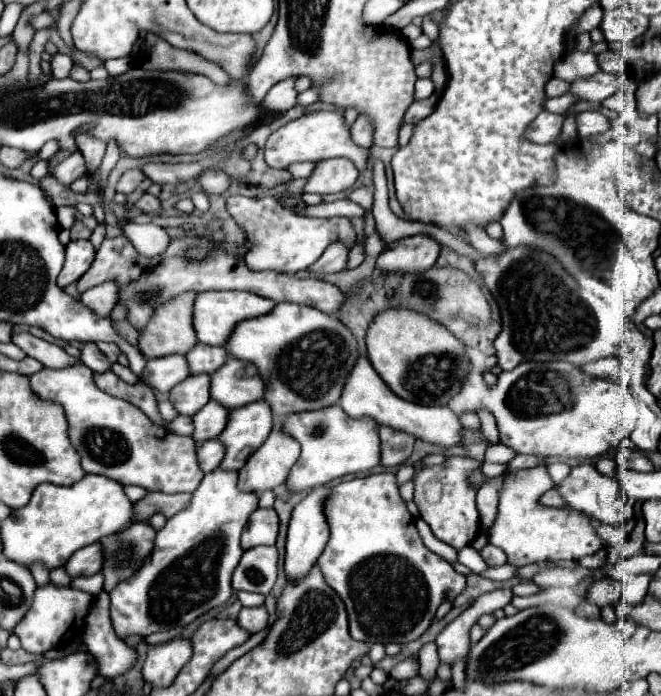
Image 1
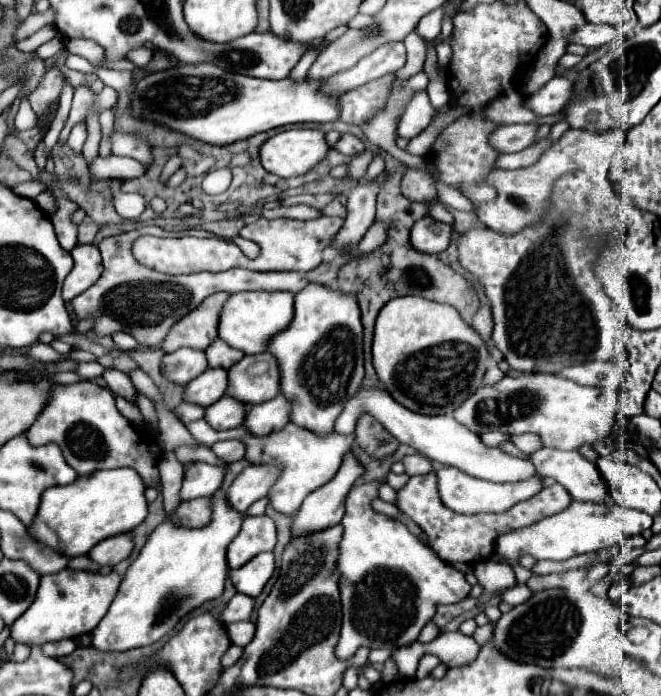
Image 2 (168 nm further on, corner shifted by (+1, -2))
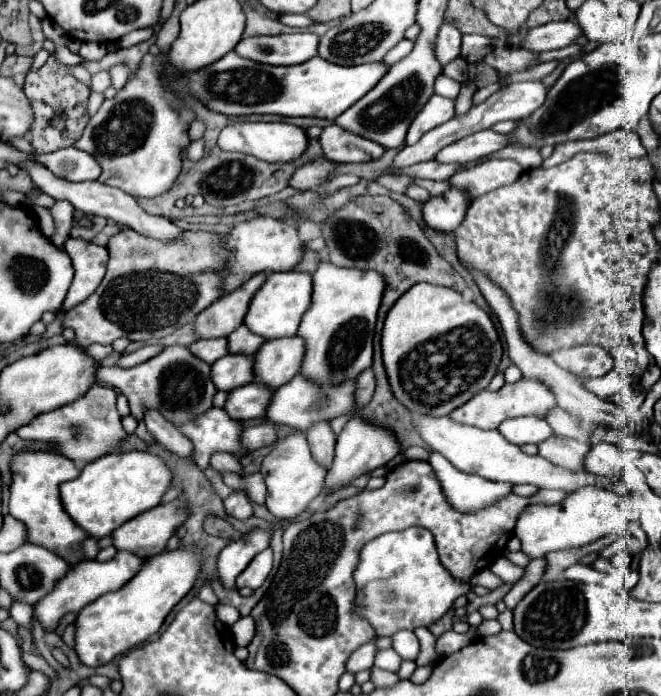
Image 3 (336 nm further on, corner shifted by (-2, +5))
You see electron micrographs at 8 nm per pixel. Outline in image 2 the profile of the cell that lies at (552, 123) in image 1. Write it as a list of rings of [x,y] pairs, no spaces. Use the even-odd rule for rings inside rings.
[[[506,125],[498,127],[492,131],[488,137],[488,143],[498,151],[498,153],[518,153],[534,143],[536,135],[536,125]]]

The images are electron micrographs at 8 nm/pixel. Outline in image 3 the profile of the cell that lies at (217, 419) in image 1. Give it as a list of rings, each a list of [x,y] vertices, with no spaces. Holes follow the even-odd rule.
[[[245,384],[229,392],[223,410],[233,420],[251,420],[263,416],[263,408],[267,408],[267,400],[271,398],[271,390],[263,388],[263,384]]]

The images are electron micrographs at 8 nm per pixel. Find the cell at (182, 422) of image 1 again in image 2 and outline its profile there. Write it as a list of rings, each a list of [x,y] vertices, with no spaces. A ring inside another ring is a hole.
[[[206,419],[200,421],[192,421],[188,423],[188,431],[194,435],[196,441],[204,443],[204,445],[212,445],[216,441],[224,441],[224,439],[238,439],[242,443],[246,443],[246,459],[252,463],[266,463],[266,465],[278,465],[280,473],[276,477],[276,483],[270,487],[268,499],[270,505],[284,515],[296,515],[304,497],[312,491],[316,491],[318,487],[322,487],[324,483],[328,483],[338,467],[342,465],[344,453],[348,453],[352,449],[354,443],[354,435],[338,435],[338,433],[330,433],[326,437],[320,437],[308,429],[300,429],[294,423],[288,423],[284,429],[274,431],[270,435],[264,437],[256,437],[252,433],[248,433],[248,429],[244,425],[240,425],[238,429],[228,429],[228,431],[216,431],[212,429]]]

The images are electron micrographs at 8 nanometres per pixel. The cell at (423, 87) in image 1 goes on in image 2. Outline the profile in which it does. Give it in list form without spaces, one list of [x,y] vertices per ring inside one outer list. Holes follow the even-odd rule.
[[[426,91],[416,93],[406,107],[404,117],[400,119],[398,137],[408,139],[408,141],[414,139],[416,135],[420,135],[432,123],[434,115],[436,115],[436,109],[432,107],[432,103],[428,99],[428,93]]]

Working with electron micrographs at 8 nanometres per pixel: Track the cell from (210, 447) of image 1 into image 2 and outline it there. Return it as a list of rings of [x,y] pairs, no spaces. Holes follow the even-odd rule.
[[[218,441],[210,449],[226,463],[240,461],[240,459],[244,459],[244,453],[246,453],[246,445],[242,441]]]

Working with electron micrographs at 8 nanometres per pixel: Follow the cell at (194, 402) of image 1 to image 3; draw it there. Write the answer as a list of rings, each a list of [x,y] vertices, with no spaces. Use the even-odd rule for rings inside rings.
[[[227,354],[211,364],[211,382],[217,390],[233,390],[251,380],[251,358],[239,354]]]

